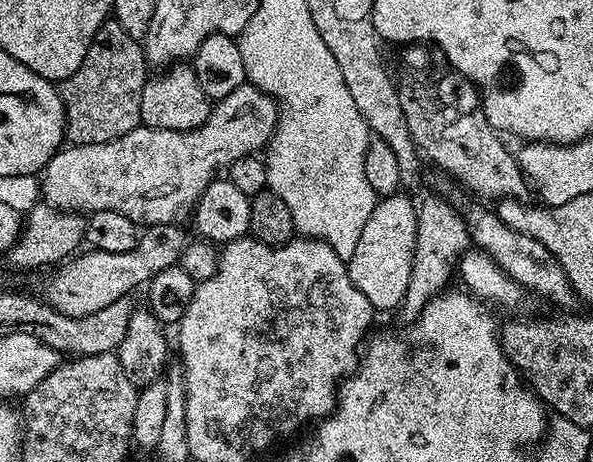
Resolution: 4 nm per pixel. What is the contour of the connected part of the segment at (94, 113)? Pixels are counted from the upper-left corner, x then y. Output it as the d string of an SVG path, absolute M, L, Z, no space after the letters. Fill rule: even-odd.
M107 20L102 24L91 40L91 48L87 48L87 56L83 56L83 64L79 64L79 68L59 86L65 109L66 139L74 146L107 144L107 140L119 140L119 136L127 136L127 132L142 125L139 104L147 81L145 70L144 45L138 39L127 36L127 31L116 20Z

